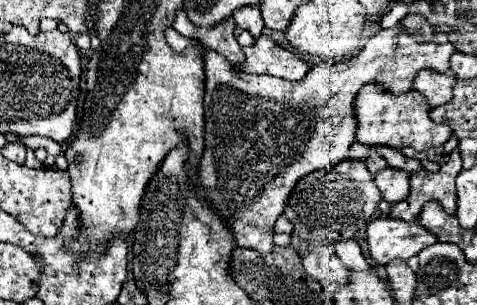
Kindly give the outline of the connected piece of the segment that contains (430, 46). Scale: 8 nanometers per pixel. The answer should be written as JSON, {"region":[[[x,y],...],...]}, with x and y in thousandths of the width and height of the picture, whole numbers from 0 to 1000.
{"region":[[[843,82],[839,89],[826,89],[826,95],[801,95],[797,108],[788,108],[784,121],[771,128],[767,154],[746,180],[746,187],[734,187],[725,200],[713,200],[713,207],[667,207],[658,213],[637,259],[629,266],[600,266],[600,259],[583,259],[583,252],[566,252],[566,246],[524,246],[524,239],[512,239],[512,233],[495,233],[486,220],[486,207],[478,207],[465,180],[457,180],[453,167],[444,161],[428,161],[428,233],[432,233],[432,298],[428,298],[428,397],[432,397],[432,416],[428,416],[428,508],[423,508],[423,528],[419,528],[419,593],[423,593],[423,613],[428,613],[428,646],[436,666],[444,666],[444,679],[457,685],[457,698],[465,705],[465,718],[486,744],[486,764],[495,777],[495,797],[503,810],[520,810],[520,816],[532,816],[532,823],[570,823],[570,770],[574,770],[574,731],[579,718],[591,705],[595,692],[595,672],[600,672],[600,652],[604,652],[604,633],[612,626],[612,613],[621,607],[621,593],[629,580],[637,580],[642,567],[654,567],[662,554],[679,554],[679,548],[696,548],[704,541],[709,528],[725,521],[730,515],[730,489],[734,475],[742,469],[746,456],[746,423],[751,423],[751,403],[746,403],[746,377],[742,377],[742,325],[755,298],[755,285],[771,266],[788,266],[788,272],[801,272],[805,285],[826,285],[826,305],[847,305],[855,292],[864,292],[868,279],[868,252],[885,233],[885,226],[901,226],[901,233],[914,233],[914,239],[935,239],[939,220],[943,220],[943,187],[948,174],[956,174],[956,148],[943,141],[943,115],[952,108],[939,82],[927,82],[927,89],[914,89],[914,108],[922,108],[922,141],[918,134],[901,134],[901,141],[872,141],[868,134],[868,115],[855,108]]]}

